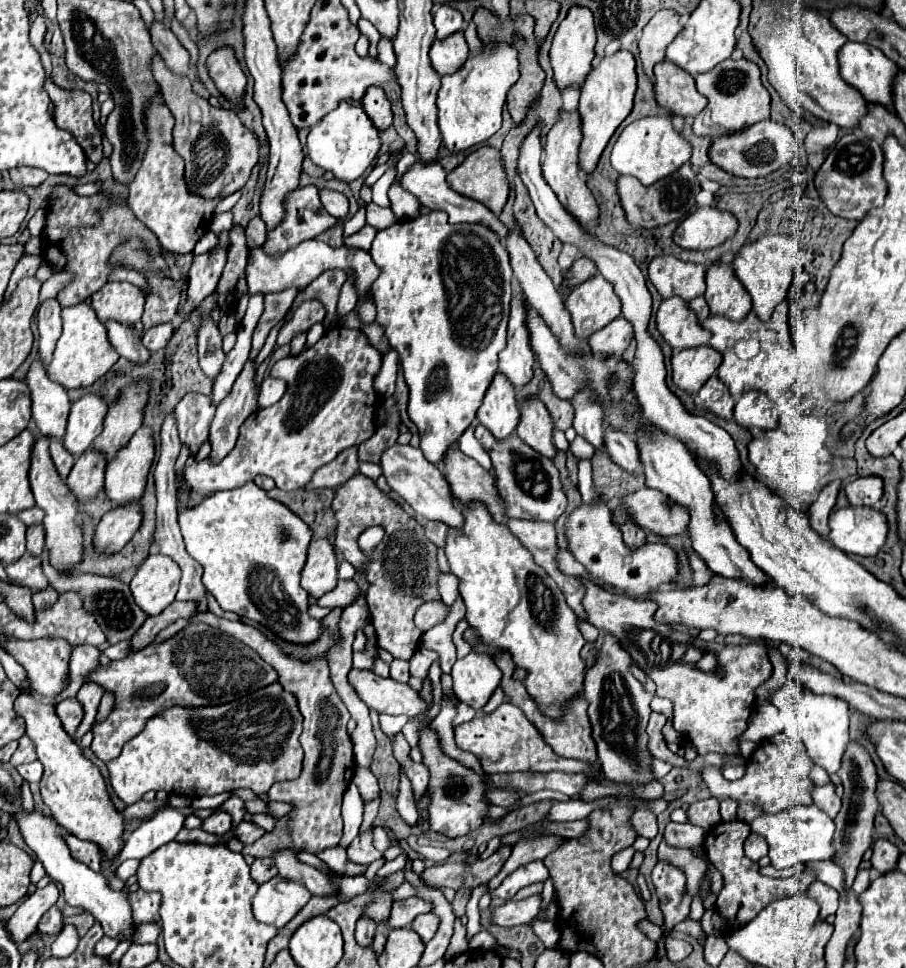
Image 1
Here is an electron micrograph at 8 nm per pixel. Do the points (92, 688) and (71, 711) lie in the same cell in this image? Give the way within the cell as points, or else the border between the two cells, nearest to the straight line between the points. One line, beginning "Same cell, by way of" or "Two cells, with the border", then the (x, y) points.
Two cells, with the border (74, 738), (84, 718), (84, 709), (76, 697)

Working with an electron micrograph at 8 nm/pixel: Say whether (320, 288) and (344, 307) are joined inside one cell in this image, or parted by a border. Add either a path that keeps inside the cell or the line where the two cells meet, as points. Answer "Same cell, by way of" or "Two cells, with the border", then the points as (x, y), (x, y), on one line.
Two cells, with the border (339, 319), (338, 313), (336, 312), (337, 303), (340, 297), (341, 288), (347, 282), (348, 278)

